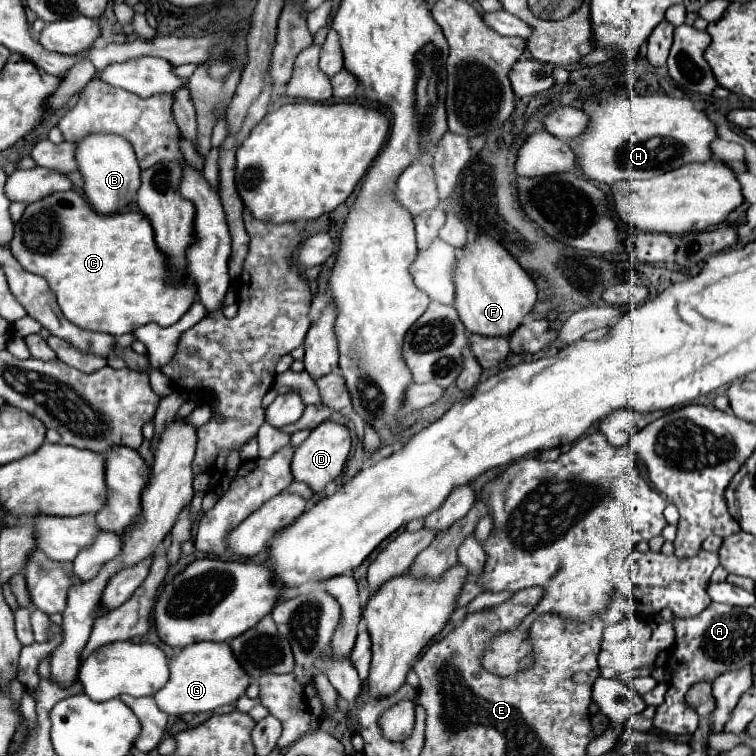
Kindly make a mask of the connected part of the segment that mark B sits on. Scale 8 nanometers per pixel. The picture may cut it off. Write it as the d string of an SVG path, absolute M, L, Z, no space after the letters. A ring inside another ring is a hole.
M89 135L77 143L77 163L85 179L83 191L89 205L105 215L127 207L141 187L141 169L133 147L119 135Z

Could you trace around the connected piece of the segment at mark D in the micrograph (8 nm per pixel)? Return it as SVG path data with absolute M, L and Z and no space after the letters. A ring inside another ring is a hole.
M323 421L295 449L295 457L293 457L293 463L291 463L295 481L307 483L315 493L323 491L325 485L331 483L343 471L343 465L345 465L345 461L349 457L349 451L351 451L351 435L349 435L349 429L345 425L339 425L339 423L333 423L333 421Z

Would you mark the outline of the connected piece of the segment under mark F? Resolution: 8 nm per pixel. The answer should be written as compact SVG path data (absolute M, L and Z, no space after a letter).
M479 235L475 241L469 241L463 251L457 255L455 267L455 309L469 333L483 335L483 337L511 337L513 331L521 325L523 317L533 309L537 299L537 287L533 279L517 265L517 261L491 237Z

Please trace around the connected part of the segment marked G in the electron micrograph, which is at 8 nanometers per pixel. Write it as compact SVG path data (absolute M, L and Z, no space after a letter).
M199 641L187 645L169 657L169 671L169 681L153 697L161 711L175 717L185 713L211 713L221 705L237 701L249 685L249 675L245 675L237 659L233 659L229 643Z

